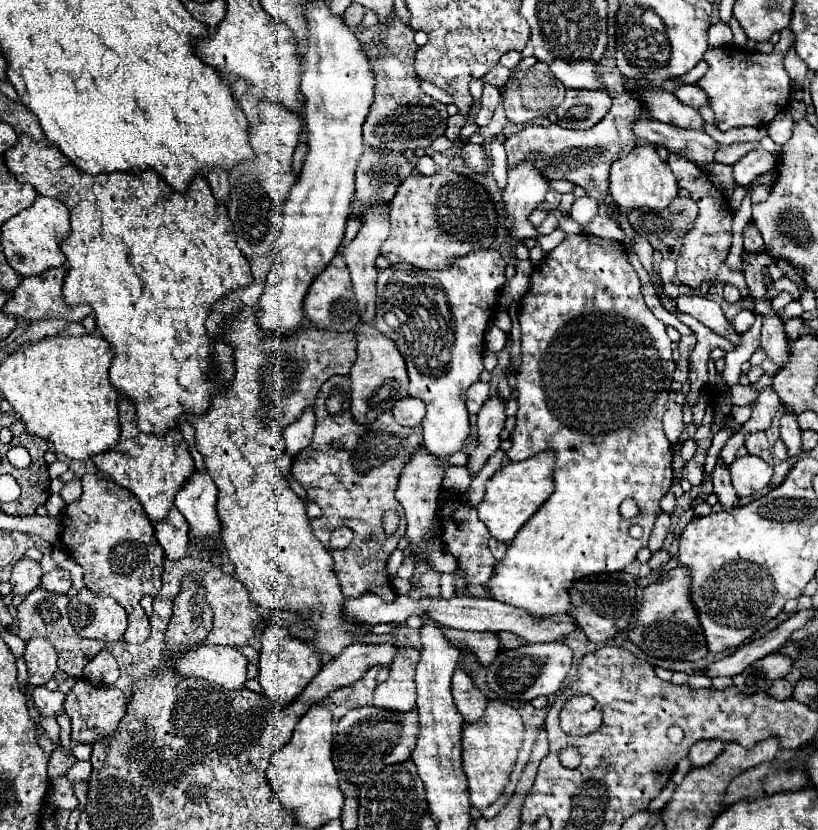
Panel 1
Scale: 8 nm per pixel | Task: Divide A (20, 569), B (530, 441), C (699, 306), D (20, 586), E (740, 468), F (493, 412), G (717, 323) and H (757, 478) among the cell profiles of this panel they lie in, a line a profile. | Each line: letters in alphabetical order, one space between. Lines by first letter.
A D
B
C G
E H
F

